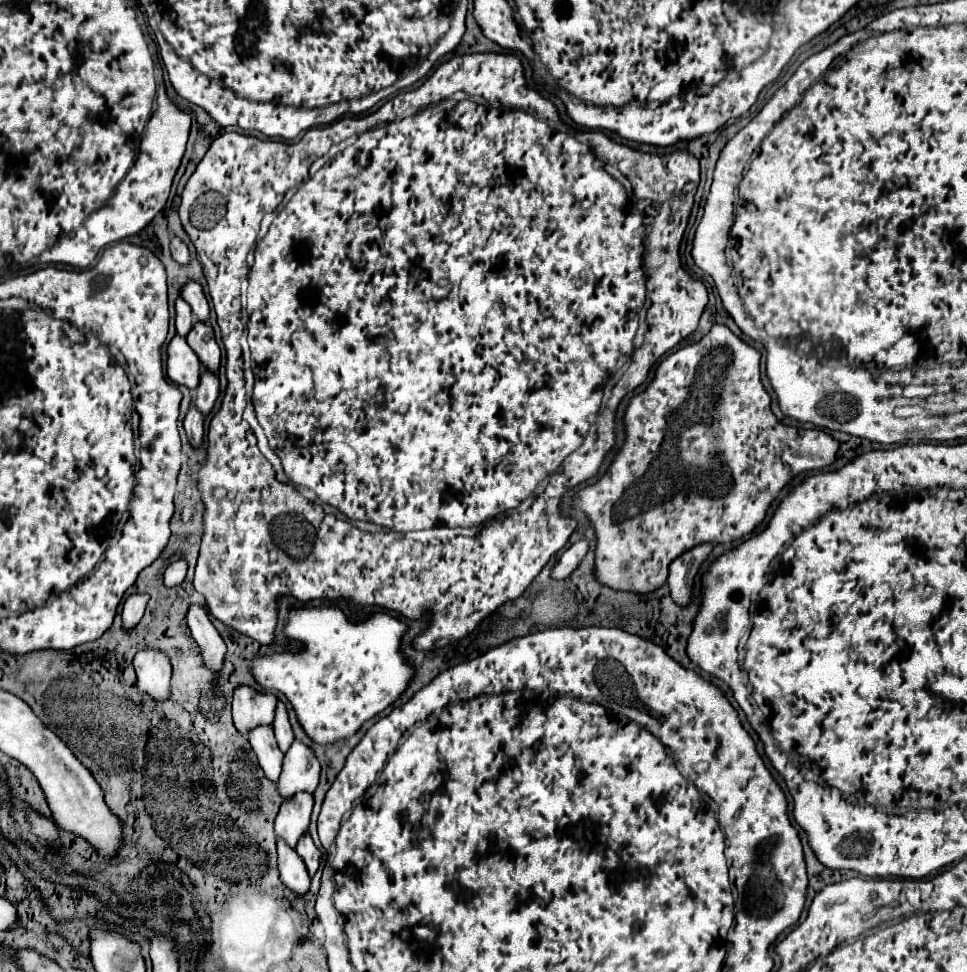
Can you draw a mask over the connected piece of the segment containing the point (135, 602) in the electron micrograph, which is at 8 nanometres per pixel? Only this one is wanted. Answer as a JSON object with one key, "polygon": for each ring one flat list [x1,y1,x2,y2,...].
{"polygon":[[133,594,133,596,129,596,129,598,125,600,125,604,123,604,123,614,121,614,121,618,123,618,121,622,123,622,123,628,125,628,125,630,137,626,137,622,141,620,141,616,143,616,143,612,145,612,147,600,149,600,149,596,137,596,137,594]]}

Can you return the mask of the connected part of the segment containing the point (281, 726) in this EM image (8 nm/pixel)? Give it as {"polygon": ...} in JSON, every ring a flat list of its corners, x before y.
{"polygon":[[283,702,277,704,277,716,275,716,275,722,273,722,273,730,275,730,275,738,279,742,279,750,287,752,295,738,293,738,293,730,291,730,287,710,285,710]]}

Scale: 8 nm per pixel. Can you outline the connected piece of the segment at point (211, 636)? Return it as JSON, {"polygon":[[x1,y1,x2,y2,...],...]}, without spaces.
{"polygon":[[193,604,187,612,187,624,189,624,193,640,199,646,199,652,203,658,203,668,219,674,223,670,223,660,225,660,227,648,225,648,223,638,217,632,217,628,209,622,207,612,201,606]]}

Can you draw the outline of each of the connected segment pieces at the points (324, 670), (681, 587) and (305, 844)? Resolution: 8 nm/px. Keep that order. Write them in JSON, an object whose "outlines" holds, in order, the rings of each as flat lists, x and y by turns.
{"outlines":[[[301,606,291,608,285,622,285,636,289,642,301,644,301,652,283,652,273,656,253,656,251,674,255,682,265,690,279,690,291,702,295,716,305,734,321,746,335,744,353,736,365,720,391,706,413,680,415,668,403,656,401,638,407,632,407,624,385,612,371,612,365,620,349,620,341,608,331,606]],[[699,544,691,548,689,552,681,554,671,566,669,566,669,588,671,588,671,598,677,606,687,606,693,598,693,584,695,576,701,568,701,564,709,558,711,554,711,544]],[[305,836,305,840,301,840,301,844,297,844,297,848,295,848,295,850,297,850,297,854,301,856,301,860,305,862,309,876,313,876,313,874,317,872,317,868,319,868,321,852,319,852,319,850,317,850,317,846,313,844,311,836]]]}

